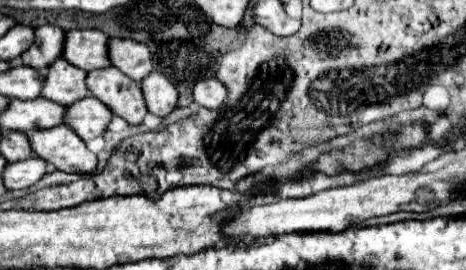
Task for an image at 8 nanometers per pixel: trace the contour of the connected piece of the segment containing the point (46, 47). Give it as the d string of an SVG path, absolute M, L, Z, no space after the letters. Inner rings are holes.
M47 24L47 26L37 28L35 44L31 48L27 48L27 52L23 52L23 56L21 56L23 64L43 72L47 68L47 64L51 64L55 58L61 56L63 40L65 40L65 32L57 26Z

